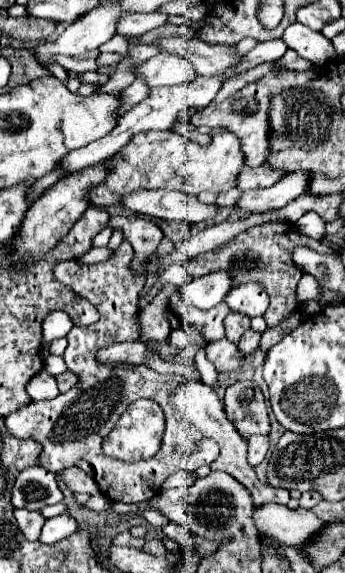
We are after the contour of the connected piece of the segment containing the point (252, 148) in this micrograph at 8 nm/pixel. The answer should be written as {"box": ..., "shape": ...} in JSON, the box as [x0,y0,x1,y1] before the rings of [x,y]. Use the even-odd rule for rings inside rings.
{"box":[194,67,322,167],"shape":[[[310,67],[306,71],[290,71],[290,69],[270,71],[260,81],[246,85],[244,89],[240,89],[232,97],[224,99],[222,103],[212,101],[208,107],[204,107],[202,111],[198,111],[194,115],[194,123],[196,123],[196,127],[200,127],[200,125],[224,127],[224,129],[232,131],[242,141],[242,151],[246,155],[246,165],[248,167],[262,165],[268,159],[268,145],[270,145],[270,137],[272,137],[270,123],[268,123],[268,113],[270,113],[270,107],[272,107],[272,97],[278,95],[278,87],[300,87],[300,85],[306,85],[308,81],[312,81],[316,77],[322,77],[322,71],[318,67]]]}

